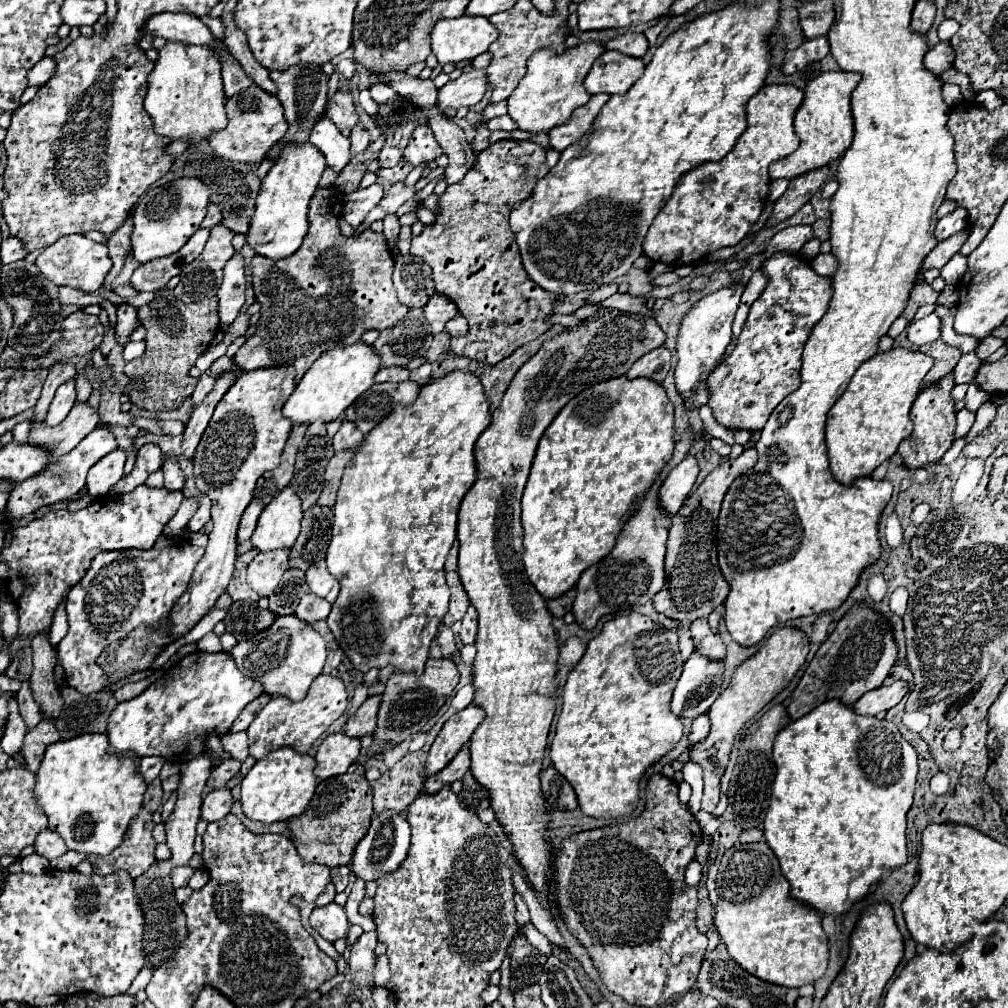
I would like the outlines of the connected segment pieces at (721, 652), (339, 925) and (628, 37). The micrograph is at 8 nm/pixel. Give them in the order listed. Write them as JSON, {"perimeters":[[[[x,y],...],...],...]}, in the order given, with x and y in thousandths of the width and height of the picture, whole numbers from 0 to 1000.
{"perimeters":[[[[693,613],[686,619],[686,629],[689,637],[689,645],[697,647],[699,651],[705,651],[709,655],[719,653],[719,639],[713,631],[713,627],[707,627],[701,613]]],[[[328,895],[324,899],[313,901],[309,907],[309,921],[313,921],[326,935],[340,931],[344,927],[344,921],[346,921],[340,899]]],[[[620,32],[620,34],[614,34],[612,38],[604,40],[600,44],[602,50],[612,50],[616,54],[622,54],[622,56],[630,56],[630,58],[636,58],[644,44],[642,44],[642,38],[638,32]]]]}

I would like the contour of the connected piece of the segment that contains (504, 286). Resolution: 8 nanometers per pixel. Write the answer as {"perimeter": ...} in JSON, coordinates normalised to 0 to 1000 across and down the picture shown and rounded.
{"perimeter":[[[497,139],[487,143],[483,149],[475,151],[467,173],[463,173],[455,183],[445,185],[436,196],[438,210],[434,210],[434,222],[422,224],[420,232],[410,236],[408,252],[420,256],[430,266],[432,288],[439,294],[445,294],[465,319],[463,331],[447,337],[447,347],[455,353],[493,361],[507,353],[515,343],[525,341],[549,323],[543,317],[549,313],[549,300],[553,298],[553,292],[535,286],[523,274],[517,262],[515,246],[511,242],[511,232],[505,226],[505,212],[509,204],[525,196],[533,179],[545,171],[545,165],[541,163],[541,151],[543,149],[531,141]]]}

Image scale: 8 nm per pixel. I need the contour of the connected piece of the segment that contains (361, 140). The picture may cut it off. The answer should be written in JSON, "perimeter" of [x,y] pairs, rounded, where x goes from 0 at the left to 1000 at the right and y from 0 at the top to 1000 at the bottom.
{"perimeter":[[[354,121],[352,127],[350,127],[350,131],[348,131],[348,145],[352,147],[350,155],[354,155],[356,151],[360,151],[366,145],[366,141],[368,141],[366,139],[366,131],[362,129],[362,125],[358,121]]]}

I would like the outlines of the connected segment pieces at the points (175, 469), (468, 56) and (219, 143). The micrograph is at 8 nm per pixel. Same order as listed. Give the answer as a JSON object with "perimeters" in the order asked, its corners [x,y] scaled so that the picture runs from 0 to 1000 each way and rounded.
{"perimeters":[[[[164,450],[160,468],[162,468],[162,474],[164,474],[164,480],[162,480],[164,486],[180,488],[184,484],[184,470],[182,470],[182,466],[180,466],[180,462],[178,462],[178,458],[172,450]]],[[[455,16],[447,20],[436,20],[428,32],[430,54],[436,63],[469,60],[475,54],[483,52],[485,46],[493,40],[495,32],[479,16]]],[[[253,83],[241,91],[235,91],[231,97],[227,97],[223,101],[223,109],[225,109],[225,119],[227,119],[225,127],[217,131],[209,131],[207,135],[207,143],[217,157],[257,163],[263,157],[263,153],[285,131],[285,121],[281,117],[281,105],[277,103],[275,95],[265,93]]]]}

